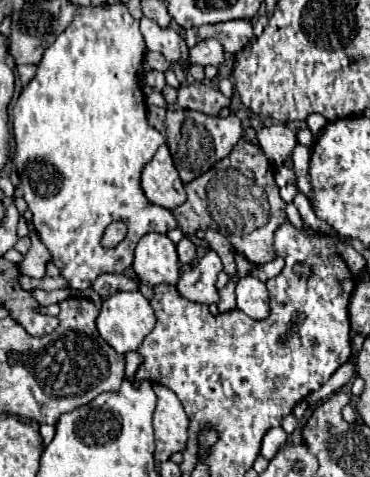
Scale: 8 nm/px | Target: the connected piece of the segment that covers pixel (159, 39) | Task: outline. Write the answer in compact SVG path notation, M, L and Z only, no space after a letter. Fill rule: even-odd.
M142 17L140 31L144 35L148 51L160 51L170 63L180 61L180 35L172 27L160 27L156 21Z

